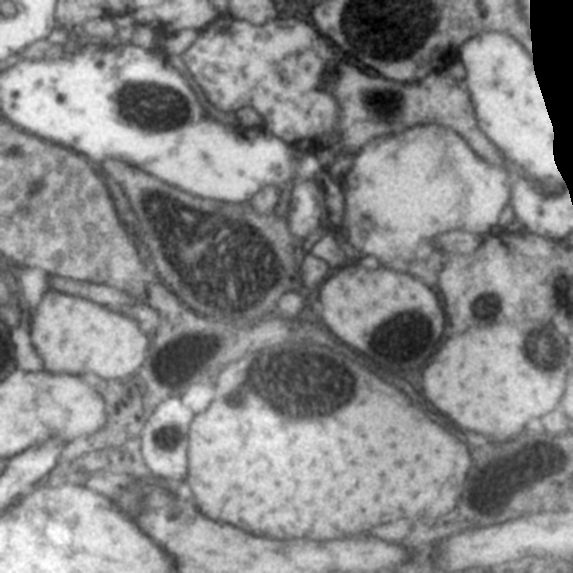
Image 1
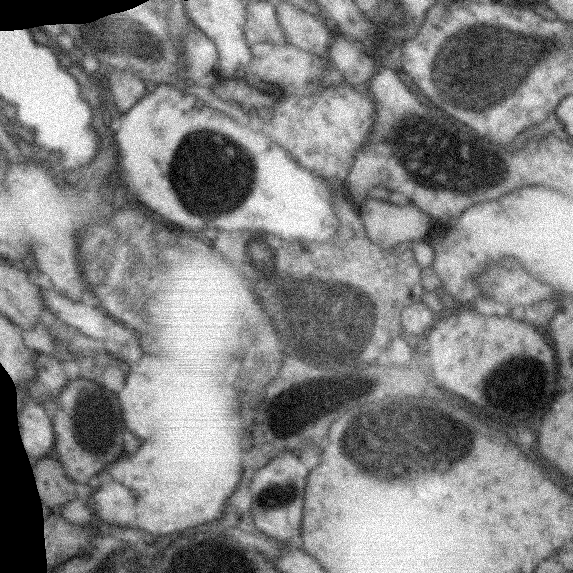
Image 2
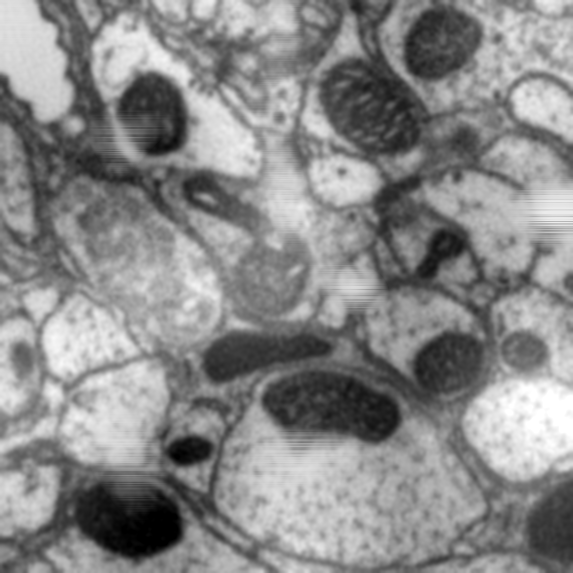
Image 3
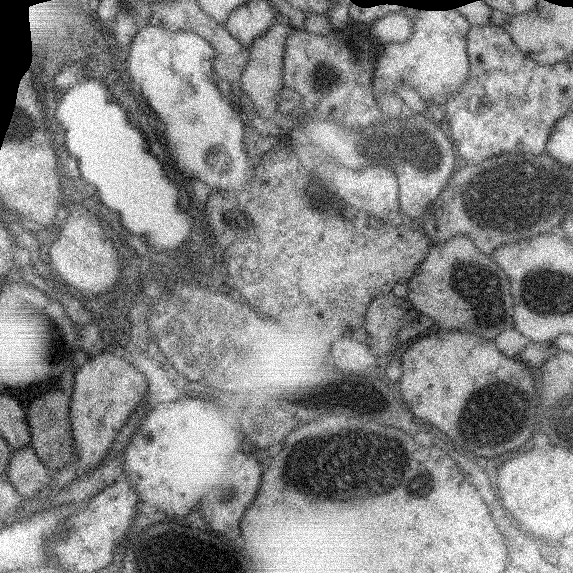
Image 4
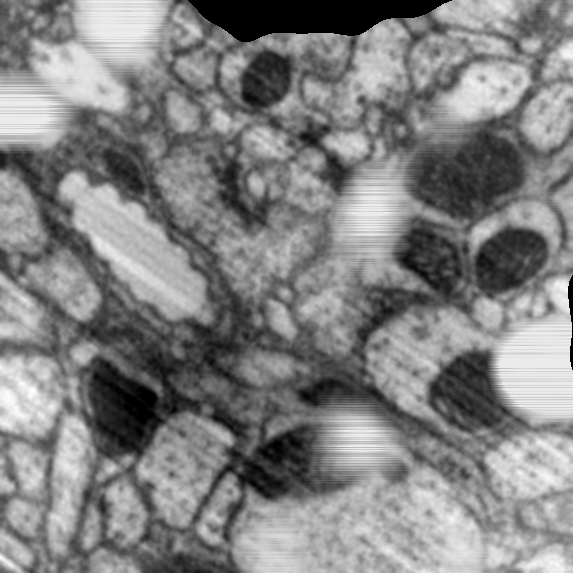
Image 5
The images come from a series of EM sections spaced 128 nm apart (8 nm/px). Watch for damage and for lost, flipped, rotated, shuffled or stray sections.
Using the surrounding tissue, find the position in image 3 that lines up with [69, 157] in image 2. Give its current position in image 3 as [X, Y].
[23, 82]

